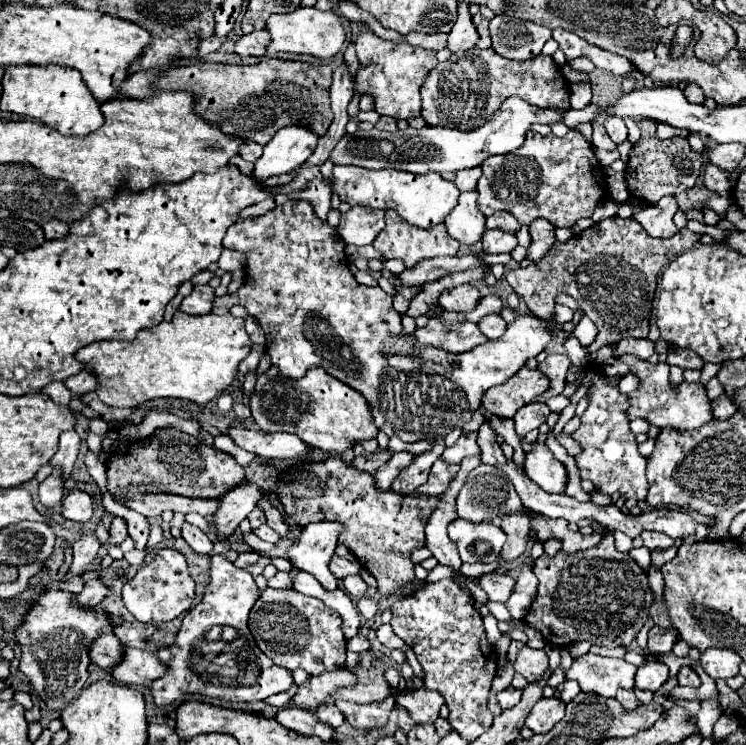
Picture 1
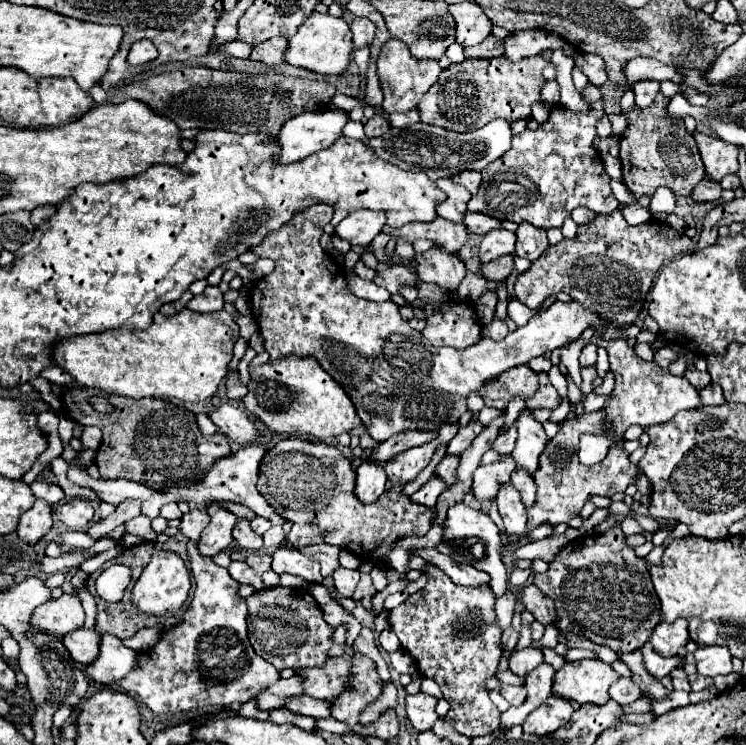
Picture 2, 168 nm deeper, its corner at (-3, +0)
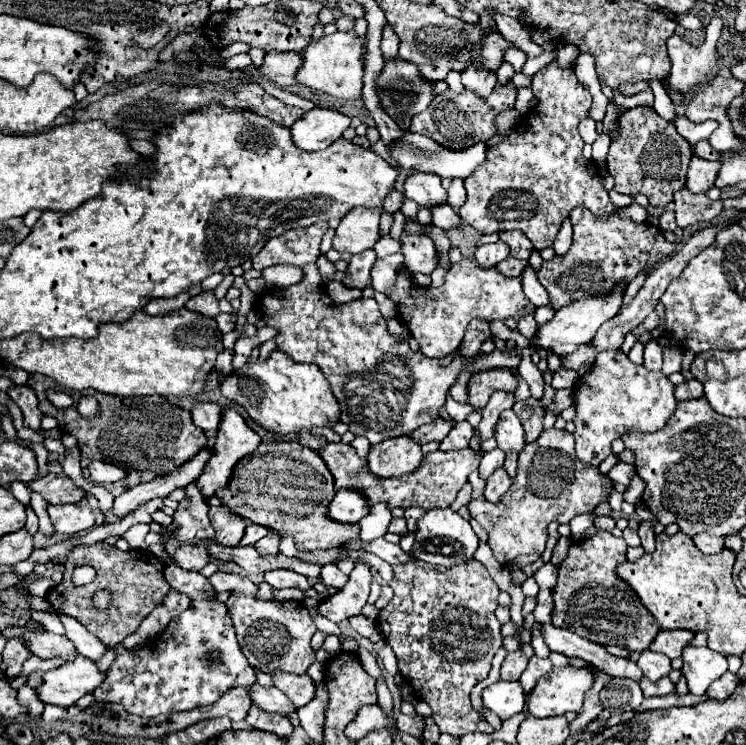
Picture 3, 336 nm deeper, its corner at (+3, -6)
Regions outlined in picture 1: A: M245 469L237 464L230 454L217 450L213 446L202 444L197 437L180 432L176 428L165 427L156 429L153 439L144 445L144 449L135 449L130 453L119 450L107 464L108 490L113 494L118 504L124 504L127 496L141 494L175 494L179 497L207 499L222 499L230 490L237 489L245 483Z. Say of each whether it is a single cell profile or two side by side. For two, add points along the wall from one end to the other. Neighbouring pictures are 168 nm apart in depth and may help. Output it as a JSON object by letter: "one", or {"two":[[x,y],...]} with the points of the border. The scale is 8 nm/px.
{"A":"one"}

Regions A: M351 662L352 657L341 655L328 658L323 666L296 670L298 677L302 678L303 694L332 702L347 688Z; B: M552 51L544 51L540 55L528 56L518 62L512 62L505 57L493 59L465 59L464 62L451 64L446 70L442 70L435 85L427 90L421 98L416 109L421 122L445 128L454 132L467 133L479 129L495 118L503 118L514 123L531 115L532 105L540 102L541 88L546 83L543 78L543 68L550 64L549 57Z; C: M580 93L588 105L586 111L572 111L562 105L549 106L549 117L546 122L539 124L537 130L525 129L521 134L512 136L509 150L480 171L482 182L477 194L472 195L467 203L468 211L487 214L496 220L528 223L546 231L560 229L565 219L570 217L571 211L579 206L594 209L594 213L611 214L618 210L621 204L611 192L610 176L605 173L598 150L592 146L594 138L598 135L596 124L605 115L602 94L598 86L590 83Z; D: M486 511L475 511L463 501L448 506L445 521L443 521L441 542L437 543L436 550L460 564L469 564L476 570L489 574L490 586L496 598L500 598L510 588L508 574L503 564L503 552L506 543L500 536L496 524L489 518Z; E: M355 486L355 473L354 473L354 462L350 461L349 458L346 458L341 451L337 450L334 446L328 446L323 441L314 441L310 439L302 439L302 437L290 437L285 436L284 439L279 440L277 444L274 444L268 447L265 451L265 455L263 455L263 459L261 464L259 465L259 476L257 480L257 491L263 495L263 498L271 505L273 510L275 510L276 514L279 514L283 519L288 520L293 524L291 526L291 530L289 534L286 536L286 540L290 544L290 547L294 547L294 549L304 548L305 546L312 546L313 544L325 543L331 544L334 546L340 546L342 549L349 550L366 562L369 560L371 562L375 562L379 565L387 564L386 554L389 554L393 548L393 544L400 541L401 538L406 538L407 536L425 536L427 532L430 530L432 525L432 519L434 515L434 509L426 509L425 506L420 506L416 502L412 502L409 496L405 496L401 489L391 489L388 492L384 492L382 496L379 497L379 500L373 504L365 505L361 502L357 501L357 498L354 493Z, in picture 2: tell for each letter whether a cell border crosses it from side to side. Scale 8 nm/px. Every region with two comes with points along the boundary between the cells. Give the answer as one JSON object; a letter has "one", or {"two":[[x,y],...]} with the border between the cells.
{"A":"one","B":"one","C":"one","D":"one","E":"one"}

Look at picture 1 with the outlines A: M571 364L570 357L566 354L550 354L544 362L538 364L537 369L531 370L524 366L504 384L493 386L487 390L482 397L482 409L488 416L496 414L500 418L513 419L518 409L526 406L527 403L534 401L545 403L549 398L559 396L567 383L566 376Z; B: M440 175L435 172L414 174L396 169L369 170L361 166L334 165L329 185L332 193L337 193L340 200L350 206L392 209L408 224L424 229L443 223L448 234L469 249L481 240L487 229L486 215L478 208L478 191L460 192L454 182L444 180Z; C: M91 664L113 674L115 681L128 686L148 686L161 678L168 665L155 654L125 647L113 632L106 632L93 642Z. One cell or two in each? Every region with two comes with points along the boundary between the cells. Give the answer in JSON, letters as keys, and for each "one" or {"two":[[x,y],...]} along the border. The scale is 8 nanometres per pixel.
{"A":{"two":[[537,369],[549,380],[549,387],[537,400]]},"B":{"two":[[461,192],[457,199],[457,204],[444,218],[444,222]]},"C":{"two":[[124,646],[123,657],[109,671]]}}

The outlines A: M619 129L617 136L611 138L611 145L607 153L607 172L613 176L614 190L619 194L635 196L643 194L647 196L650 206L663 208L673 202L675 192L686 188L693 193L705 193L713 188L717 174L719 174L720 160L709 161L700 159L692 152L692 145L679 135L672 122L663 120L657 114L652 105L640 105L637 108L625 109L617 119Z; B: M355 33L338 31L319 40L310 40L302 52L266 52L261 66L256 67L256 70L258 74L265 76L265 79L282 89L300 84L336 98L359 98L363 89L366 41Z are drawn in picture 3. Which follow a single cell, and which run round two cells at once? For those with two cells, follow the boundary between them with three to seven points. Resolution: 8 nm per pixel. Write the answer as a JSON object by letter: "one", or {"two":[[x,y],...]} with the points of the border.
{"A":{"two":[[694,155],[688,162],[686,186]]},"B":{"two":[[302,52],[300,66],[294,73],[297,83]]}}

